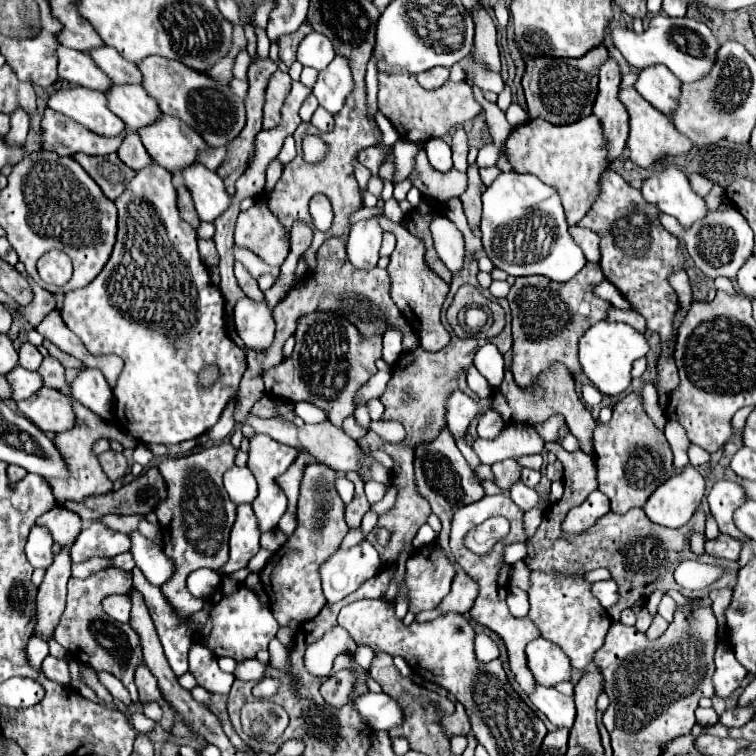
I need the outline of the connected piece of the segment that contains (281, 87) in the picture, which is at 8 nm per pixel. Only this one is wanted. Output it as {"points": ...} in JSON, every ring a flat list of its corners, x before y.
{"points":[[275,72,269,80,267,86,267,96,265,96,265,116,263,116,263,130,275,128,281,120,281,106,285,102,285,96,289,94,291,88,291,76,283,72]]}

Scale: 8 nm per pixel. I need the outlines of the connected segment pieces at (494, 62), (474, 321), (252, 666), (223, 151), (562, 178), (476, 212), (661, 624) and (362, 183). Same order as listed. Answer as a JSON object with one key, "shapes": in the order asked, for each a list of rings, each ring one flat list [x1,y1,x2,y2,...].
{"shapes":[[[479,8,473,14,475,20,475,58,489,64,493,70,501,70,499,48,497,48,497,30,485,8]],[[469,308,465,314,465,324,469,326,469,328,473,328,473,330,477,330,477,328,481,328,483,324,487,321,486,313,479,308]],[[257,658,245,660,245,662,237,664,235,678,239,678,239,680,261,680,265,676,265,670,267,670,267,666,261,664]],[[223,146,223,148,209,148,207,152,201,152,201,154,203,156,199,156,199,162,203,166,207,166,209,170,217,170,221,166,221,162,225,160,225,156,227,156,227,146]],[[591,114,585,120,577,120,577,124,565,124,565,126,555,126,541,118,529,120,529,122,517,126,511,132,511,136,507,138,507,156,509,156,515,172,535,174,539,180,545,180,545,184,557,188,569,226,575,226,587,214,593,200,601,192,599,180,601,180,603,172,609,168,609,162,605,160,607,152,605,152,605,138,601,134,601,120,597,120,597,116,591,116]],[[477,164,469,166,467,176,469,176,469,186,467,186,467,190,459,198,463,202,465,216,469,220,469,228,475,232,479,228,479,222,481,222,481,194,485,192,485,184,479,178]],[[657,614,657,616,653,618,649,630,647,630,647,638,649,638,649,640,657,640,657,638,667,630,667,626,669,626,669,622]],[[355,162,355,178,357,178,357,182,359,182,359,188,365,192,365,190,367,190,367,182,369,182,369,178,371,178,371,172,369,172,363,164]]]}

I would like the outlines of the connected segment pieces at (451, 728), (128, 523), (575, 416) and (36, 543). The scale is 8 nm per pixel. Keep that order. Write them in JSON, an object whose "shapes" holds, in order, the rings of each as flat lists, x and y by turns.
{"shapes":[[[456,702,456,710,452,715,442,715,439,724,441,728,445,728,445,734,451,738,453,736,467,736,471,730,467,712,461,702]],[[109,514,109,516,103,516,101,522,103,522,105,526,109,526,111,530,129,534,129,532,135,532,135,530,137,530,139,520,143,520,143,518,145,518,145,516,141,516,141,514,133,514,133,516,117,516,117,514]],[[557,366,553,368,553,372,541,374,537,382,533,386,527,388,519,388,513,380,511,370,505,370,505,378,503,384,495,390,495,398,503,398,503,402,493,402,493,410,497,410,505,422,517,422,517,424,537,424,537,422,545,422,553,412,563,414,569,426,569,432,579,440,579,446,583,452,593,456,593,430,595,430,595,420,589,414,589,410,585,408,585,404,579,400,577,392,575,392,575,384,573,378,569,376,565,366]],[[33,526,25,552,27,552,27,560,33,568,43,568,47,570,49,564,53,562,53,538,49,536,49,530,41,528,41,526]]]}

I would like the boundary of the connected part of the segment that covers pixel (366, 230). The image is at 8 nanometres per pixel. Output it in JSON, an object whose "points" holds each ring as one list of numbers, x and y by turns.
{"points":[[375,218,359,220,351,226,351,234,347,240,347,256,355,268,371,270,377,266,381,236,383,228,377,224]]}

